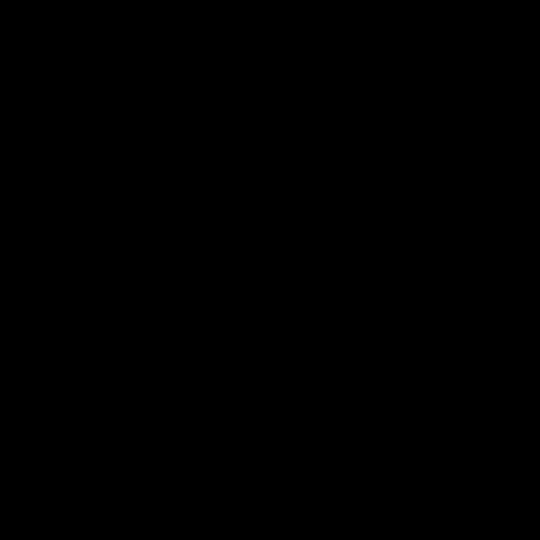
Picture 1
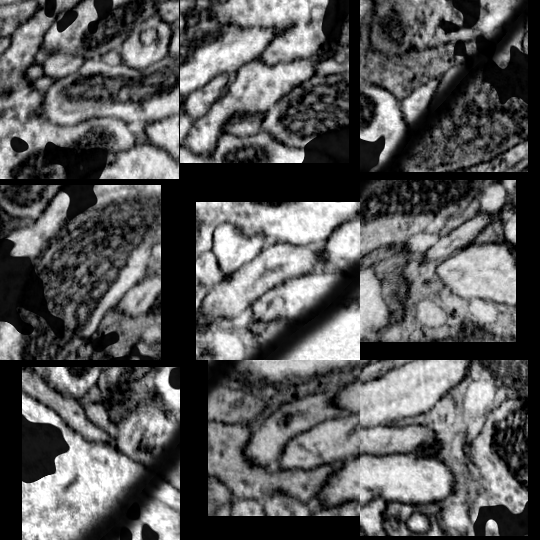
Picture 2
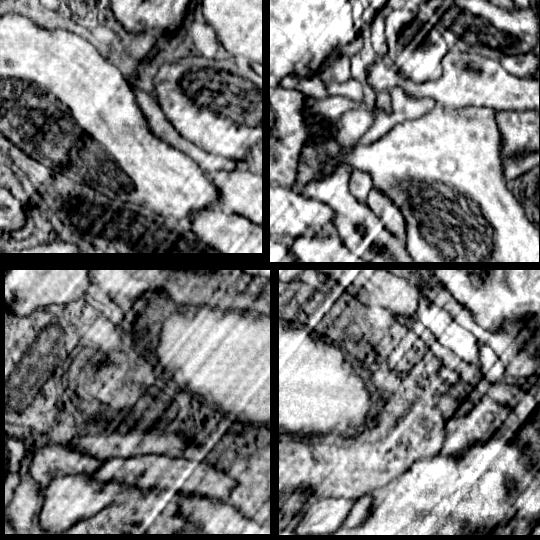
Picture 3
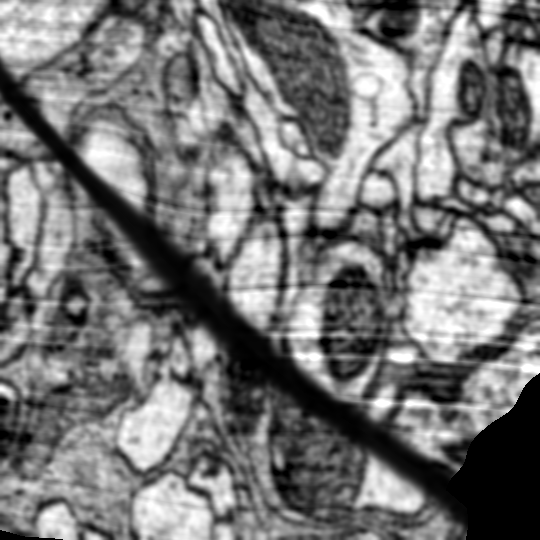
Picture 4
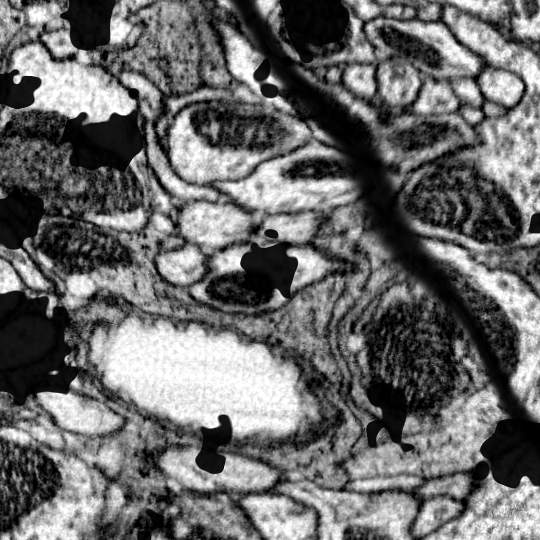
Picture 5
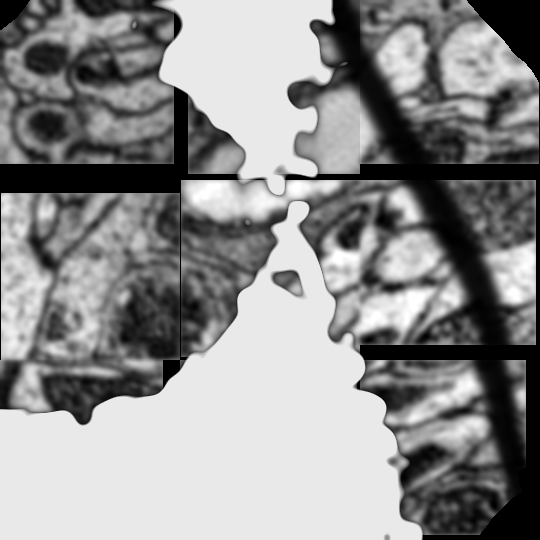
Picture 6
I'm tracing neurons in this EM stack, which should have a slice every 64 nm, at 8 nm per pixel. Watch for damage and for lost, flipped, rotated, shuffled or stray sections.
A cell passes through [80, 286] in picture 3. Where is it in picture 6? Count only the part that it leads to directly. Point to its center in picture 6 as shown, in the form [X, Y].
[394, 70]

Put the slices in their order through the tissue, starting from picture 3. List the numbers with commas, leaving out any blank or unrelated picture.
3, 4, 2, 6, 5

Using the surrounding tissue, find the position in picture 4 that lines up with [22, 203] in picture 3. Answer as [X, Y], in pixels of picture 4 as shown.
[226, 446]

